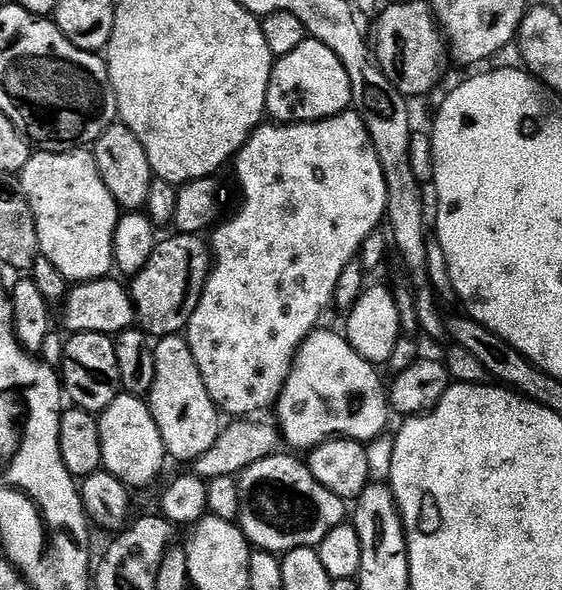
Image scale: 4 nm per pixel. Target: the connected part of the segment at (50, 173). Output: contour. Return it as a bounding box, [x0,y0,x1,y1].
[20,151,120,284]

